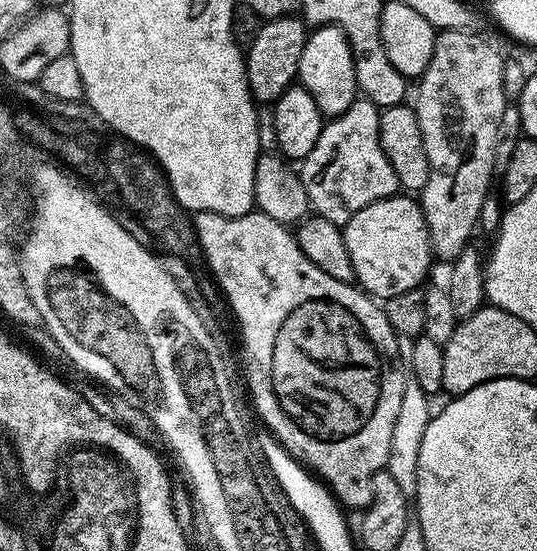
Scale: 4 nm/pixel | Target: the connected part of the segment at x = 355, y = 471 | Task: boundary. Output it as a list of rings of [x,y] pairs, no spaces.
[[[210,210],[200,211],[196,215],[193,226],[197,229],[197,238],[201,241],[201,250],[241,325],[241,338],[245,341],[245,350],[251,361],[257,365],[253,374],[253,382],[257,385],[257,404],[255,410],[266,424],[270,433],[285,447],[290,457],[296,459],[301,466],[308,468],[321,482],[332,491],[333,497],[342,507],[364,511],[371,504],[373,495],[373,478],[379,471],[386,469],[391,452],[391,432],[395,429],[395,419],[399,416],[399,404],[403,404],[403,388],[407,377],[403,365],[403,350],[397,347],[399,336],[391,328],[384,309],[364,290],[348,282],[335,280],[335,276],[327,276],[323,268],[315,268],[307,256],[299,248],[294,231],[286,223],[271,220],[271,216],[260,212],[250,212],[238,218],[228,218]]]

